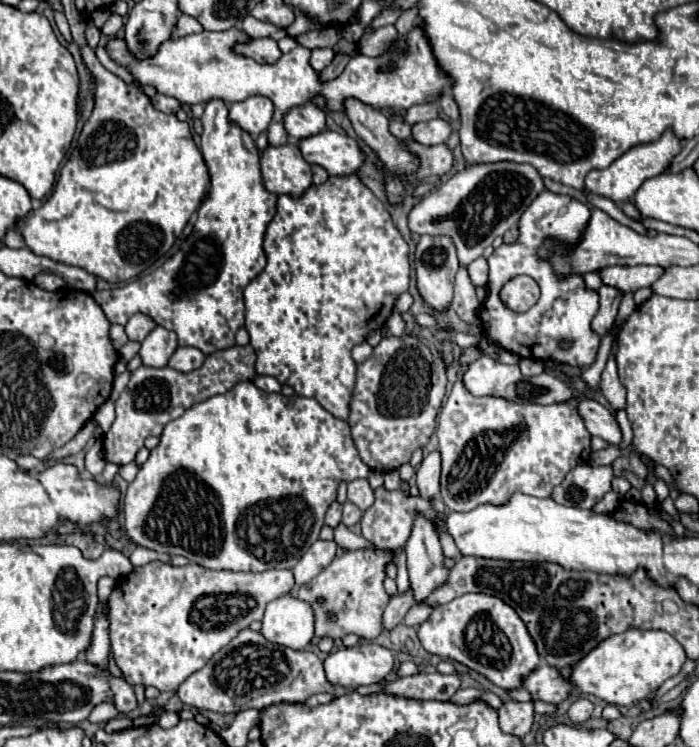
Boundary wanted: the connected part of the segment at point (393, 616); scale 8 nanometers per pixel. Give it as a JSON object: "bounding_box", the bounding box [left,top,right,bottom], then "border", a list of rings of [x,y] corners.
{"bounding_box":[382,590,414,630],"border":[[[408,590],[408,594],[404,594],[404,596],[394,596],[394,598],[390,600],[390,604],[386,606],[386,610],[384,610],[382,628],[384,628],[384,630],[392,630],[394,626],[398,626],[398,624],[404,620],[406,612],[408,612],[412,606],[414,606],[414,598],[412,598],[412,592],[410,592],[410,590]]]}

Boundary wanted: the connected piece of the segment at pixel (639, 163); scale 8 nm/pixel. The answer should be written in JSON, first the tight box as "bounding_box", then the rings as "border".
{"bounding_box":[584,130,680,204],"border":[[[668,130],[658,142],[650,142],[650,144],[638,144],[634,148],[630,148],[626,154],[622,154],[618,160],[614,160],[608,168],[604,170],[592,170],[586,180],[584,180],[584,194],[596,194],[596,196],[604,196],[616,204],[630,200],[636,190],[642,186],[642,182],[646,182],[648,178],[660,176],[666,166],[672,162],[672,158],[680,152],[680,140]]]}

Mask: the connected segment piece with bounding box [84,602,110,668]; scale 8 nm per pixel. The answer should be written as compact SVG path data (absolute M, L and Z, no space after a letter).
M106 602L102 606L102 614L100 618L96 618L94 624L94 636L92 636L92 644L86 650L86 660L106 668L108 666L108 650L110 650L110 630L108 630L108 616L106 616Z

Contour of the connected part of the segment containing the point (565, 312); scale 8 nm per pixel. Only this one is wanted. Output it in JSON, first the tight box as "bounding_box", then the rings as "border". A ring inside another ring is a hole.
{"bounding_box":[484,190,600,366],"border":[[[548,190],[540,192],[540,196],[526,208],[526,212],[522,214],[520,222],[518,222],[518,238],[514,240],[514,244],[502,244],[500,248],[496,248],[492,252],[492,256],[488,258],[488,266],[490,266],[490,278],[486,284],[486,300],[484,300],[484,314],[488,314],[488,320],[484,322],[484,330],[488,334],[488,338],[498,344],[500,348],[520,356],[520,358],[536,358],[536,360],[556,360],[560,364],[568,364],[568,366],[592,366],[596,360],[596,352],[600,346],[600,336],[592,330],[592,320],[598,314],[598,292],[586,288],[584,284],[584,276],[582,274],[558,274],[554,272],[552,260],[550,258],[542,258],[538,254],[538,250],[544,246],[546,240],[552,242],[552,246],[562,246],[566,250],[576,248],[582,240],[582,232],[586,230],[586,224],[590,222],[590,208],[570,196],[560,196],[560,194],[552,194]],[[518,274],[528,274],[534,276],[534,280],[540,286],[542,298],[524,314],[514,314],[510,312],[500,300],[498,300],[498,290],[504,284],[504,276],[518,276]],[[566,338],[572,342],[570,350],[560,350],[558,342]]]}

